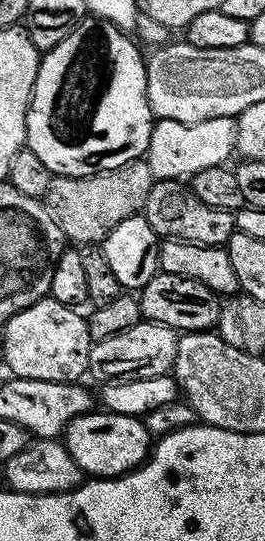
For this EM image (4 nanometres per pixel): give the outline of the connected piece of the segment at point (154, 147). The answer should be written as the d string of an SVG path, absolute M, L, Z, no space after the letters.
M217 117L191 125L179 121L155 120L144 159L152 175L160 181L189 179L196 171L204 171L204 167L226 165L229 162L230 153L232 157L235 152L235 124L233 117Z

